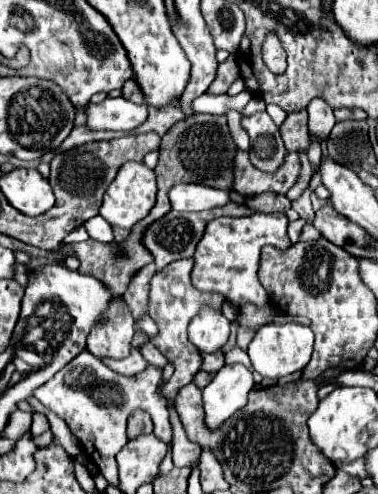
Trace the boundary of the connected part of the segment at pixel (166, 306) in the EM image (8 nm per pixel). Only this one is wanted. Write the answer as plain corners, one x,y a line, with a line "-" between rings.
180,259
180,261
174,261
170,265
166,265
162,271
158,271
154,277
152,277
152,283
150,283
150,317
156,321
158,325
158,335
154,339
148,339
148,335
142,335
142,333
136,333
134,335
134,347
138,349
142,343
146,341
152,341
166,357
168,361
176,367
174,375
172,375
172,381
168,381
164,385
164,397
168,399
174,399
174,391
178,391
178,387
182,387
184,383
190,383
192,377
200,371
200,365
202,365
202,357
200,357
200,351
188,341
188,335
186,335
186,327
190,323
190,319
204,307
210,303
210,295
198,291
192,281
190,281
190,271
192,271
192,265
194,261
192,259

